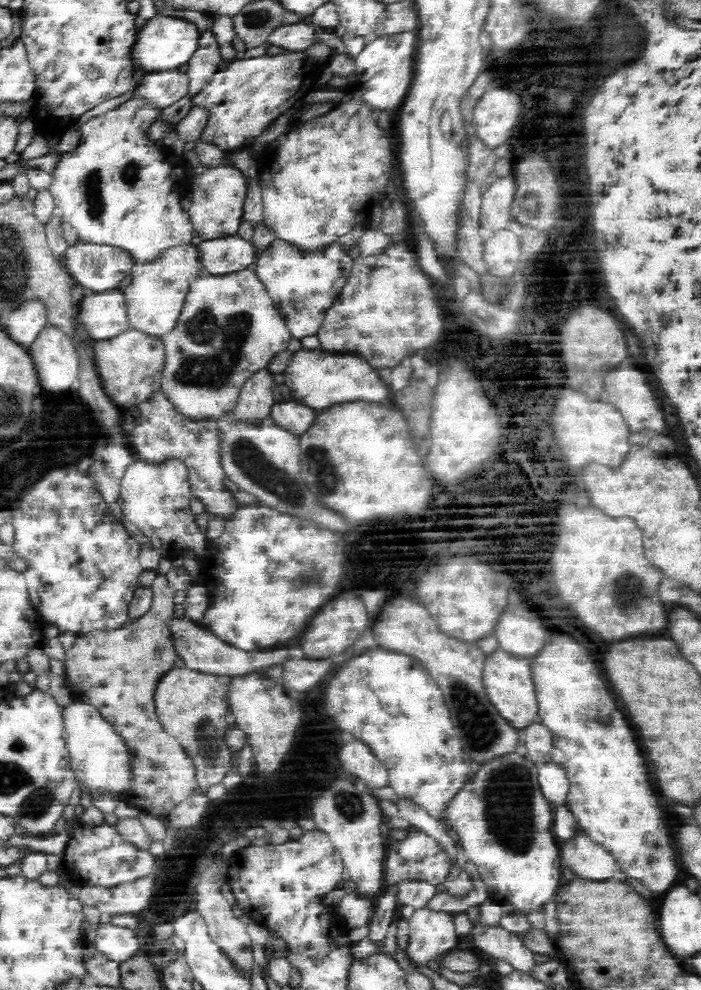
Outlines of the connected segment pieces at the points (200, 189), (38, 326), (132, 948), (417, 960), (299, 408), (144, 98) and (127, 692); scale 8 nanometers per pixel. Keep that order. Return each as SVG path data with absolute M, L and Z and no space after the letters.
M228 164L208 166L203 173L196 174L189 182L192 185L192 198L188 215L195 234L203 241L236 236L243 221L244 200L248 192L247 179L242 171Z
M40 298L23 300L4 316L5 331L14 342L28 350L38 333L46 326L46 310L44 301Z
M112 922L99 923L93 939L96 948L104 956L117 963L124 962L134 956L140 947L140 940L136 937L134 929L122 928Z
M432 907L419 908L415 910L408 921L409 940L405 951L410 962L412 962L416 968L428 966L431 961L439 960L442 955L454 951L456 946L458 946L458 935L456 925L454 925L454 915L451 912L436 911Z
M292 398L290 401L275 403L271 408L270 417L274 419L274 423L278 426L299 437L302 432L306 432L312 426L314 418L319 413L318 410L310 408Z
M177 70L144 73L138 88L134 90L133 98L139 98L144 105L162 110L188 94L188 86L187 74L181 74Z
M158 575L153 581L153 600L150 610L142 613L137 619L129 619L120 628L109 631L93 630L76 637L66 652L65 676L68 679L72 700L86 702L98 710L102 720L105 720L116 733L116 736L128 748L129 783L128 792L122 792L118 798L122 802L133 804L144 814L155 818L166 817L170 809L182 802L190 791L198 788L195 779L195 768L192 759L184 752L182 745L165 731L156 714L154 692L162 677L174 669L178 653L174 647L173 629L170 622L174 617L175 591L168 584L164 575Z

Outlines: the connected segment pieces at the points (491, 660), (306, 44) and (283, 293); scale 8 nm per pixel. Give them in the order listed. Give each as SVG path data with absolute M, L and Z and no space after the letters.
M502 648L486 655L483 673L483 685L490 702L498 709L500 715L510 720L518 730L536 722L538 701L532 680L531 660L512 658Z
M303 21L280 26L268 38L268 44L294 53L304 53L310 46L320 42L320 38L316 38L316 28L311 23Z
M275 238L264 252L257 254L254 272L265 284L275 307L285 317L292 338L300 340L304 336L317 334L326 316L326 310L334 304L334 300L338 300L353 262L354 259L342 248L339 241L322 249L304 251Z

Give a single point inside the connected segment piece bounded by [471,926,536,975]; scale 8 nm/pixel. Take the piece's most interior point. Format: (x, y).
(499, 943)

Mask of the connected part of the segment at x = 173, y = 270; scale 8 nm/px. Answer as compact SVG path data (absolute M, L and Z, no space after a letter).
M174 245L166 248L154 260L136 264L131 270L132 280L124 288L129 328L148 336L162 337L176 327L190 284L205 274L201 252L197 245Z

